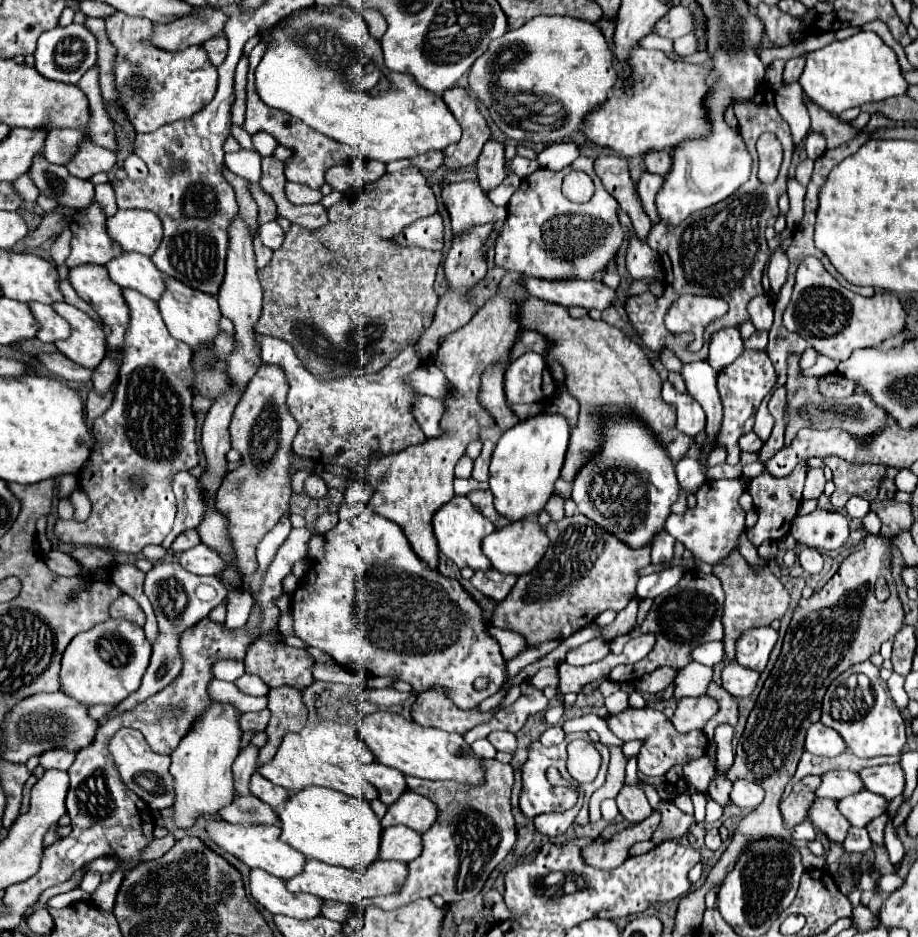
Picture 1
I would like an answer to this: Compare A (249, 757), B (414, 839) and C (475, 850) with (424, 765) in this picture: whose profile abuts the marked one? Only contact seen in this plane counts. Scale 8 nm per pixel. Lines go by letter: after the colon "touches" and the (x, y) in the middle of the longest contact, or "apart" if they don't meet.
A: apart
B: apart
C: touches (451, 779)

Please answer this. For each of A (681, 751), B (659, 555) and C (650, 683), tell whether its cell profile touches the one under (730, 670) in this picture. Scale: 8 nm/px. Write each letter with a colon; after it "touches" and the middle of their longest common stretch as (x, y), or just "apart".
A: apart
B: apart
C: apart

